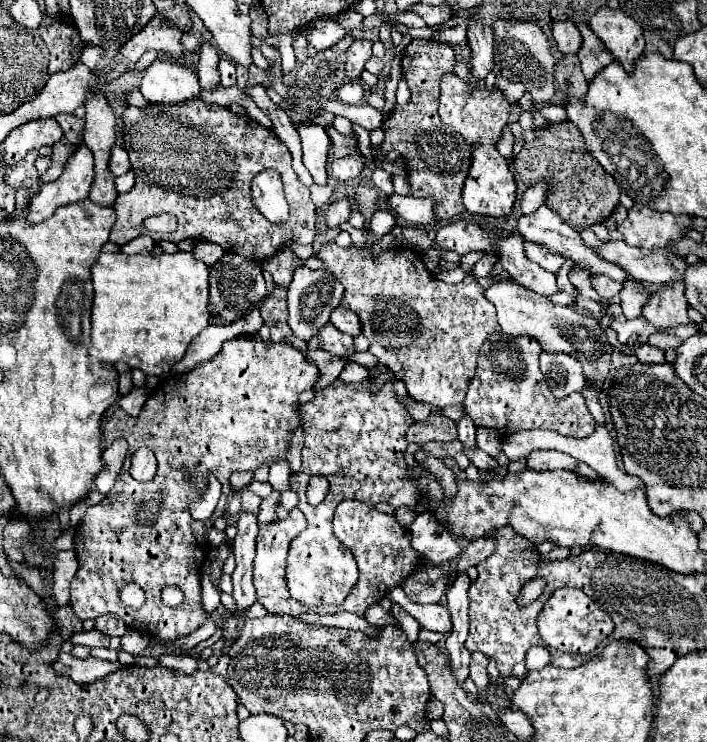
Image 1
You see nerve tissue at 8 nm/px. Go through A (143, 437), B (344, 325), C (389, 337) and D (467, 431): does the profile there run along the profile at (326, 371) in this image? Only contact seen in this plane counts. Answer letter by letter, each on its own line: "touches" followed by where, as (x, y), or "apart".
A: touches (316, 365)
B: apart
C: apart
D: apart

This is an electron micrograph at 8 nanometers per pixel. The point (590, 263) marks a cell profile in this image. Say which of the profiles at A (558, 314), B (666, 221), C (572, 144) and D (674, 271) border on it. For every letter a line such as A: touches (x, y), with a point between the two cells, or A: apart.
A: apart
B: apart
C: touches (563, 218)
D: touches (602, 256)

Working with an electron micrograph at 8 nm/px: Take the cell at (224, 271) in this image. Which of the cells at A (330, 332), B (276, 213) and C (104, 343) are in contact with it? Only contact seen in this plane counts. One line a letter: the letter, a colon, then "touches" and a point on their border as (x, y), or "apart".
A: apart
B: apart
C: touches (208, 291)

